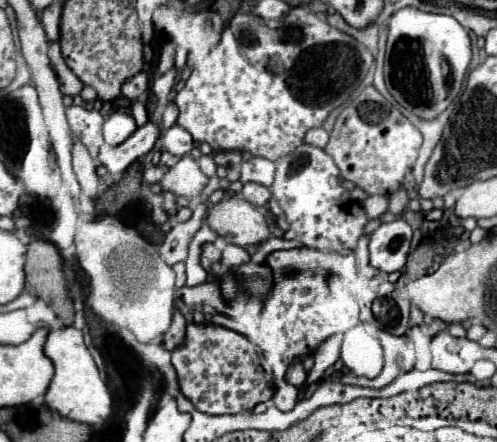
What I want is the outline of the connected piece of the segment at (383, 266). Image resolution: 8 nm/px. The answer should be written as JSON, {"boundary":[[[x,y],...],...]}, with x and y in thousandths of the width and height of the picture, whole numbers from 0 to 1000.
{"boundary":[[[813,495],[769,505],[753,527],[744,527],[744,600],[773,622],[809,613],[821,590],[825,545],[829,514]]]}

